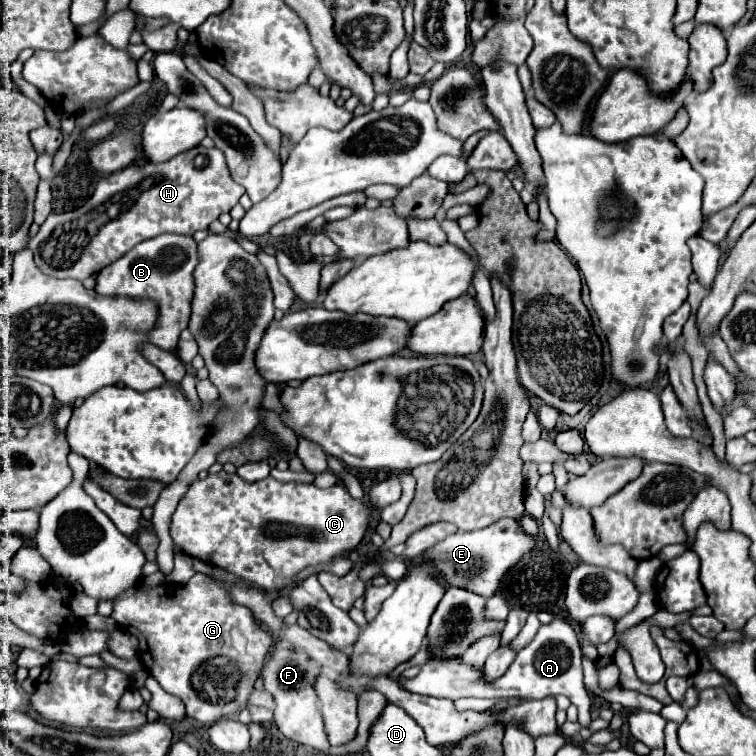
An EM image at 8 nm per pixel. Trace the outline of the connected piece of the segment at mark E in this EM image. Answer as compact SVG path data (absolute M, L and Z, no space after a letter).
M504 518L488 528L472 530L472 532L456 532L426 550L426 560L434 566L434 570L446 580L448 586L472 590L484 598L494 596L500 590L500 582L504 574L514 568L524 554L528 554L536 546L536 538L526 534L518 520Z

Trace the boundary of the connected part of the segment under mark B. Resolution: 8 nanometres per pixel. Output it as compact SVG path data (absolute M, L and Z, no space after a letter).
M160 234L156 238L140 242L124 258L118 258L96 276L98 294L126 294L130 298L150 298L160 306L160 318L156 328L150 332L150 342L162 350L174 350L180 332L188 326L190 300L194 292L192 272L198 264L196 242L192 236Z

